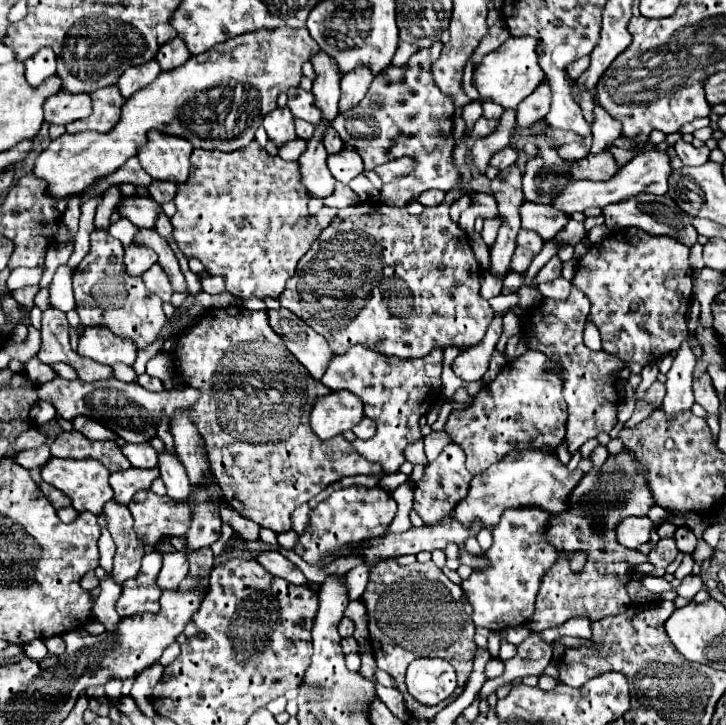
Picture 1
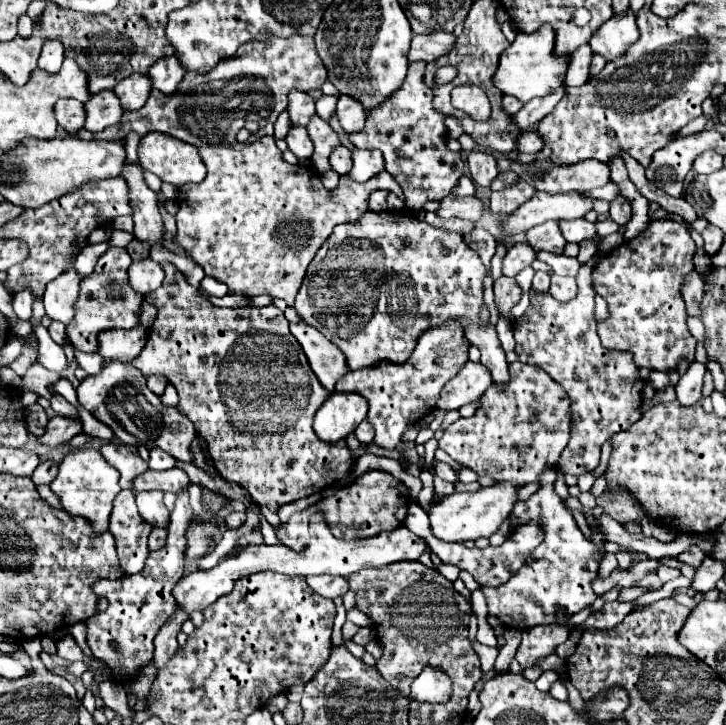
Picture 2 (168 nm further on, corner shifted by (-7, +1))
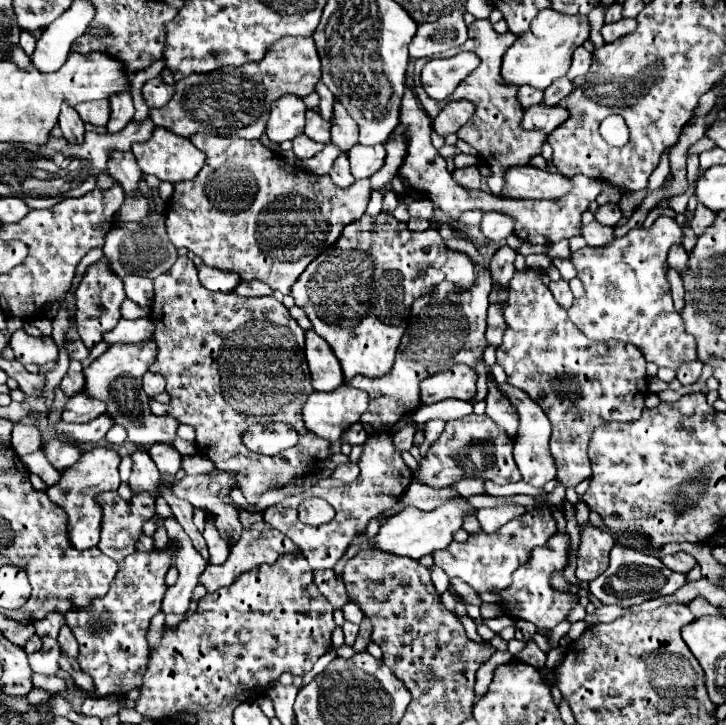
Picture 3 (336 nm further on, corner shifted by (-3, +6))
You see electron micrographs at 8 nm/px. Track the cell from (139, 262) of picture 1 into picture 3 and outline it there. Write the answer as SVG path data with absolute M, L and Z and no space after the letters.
M126 276L124 290L126 290L126 298L130 298L132 302L136 302L142 308L150 308L150 304L154 302L154 290L152 290L152 282L148 278Z

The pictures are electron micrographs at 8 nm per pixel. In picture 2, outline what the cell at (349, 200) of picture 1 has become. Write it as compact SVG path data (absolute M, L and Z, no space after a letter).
M314 115L310 119L306 129L308 129L308 135L310 135L312 143L314 143L314 155L310 159L312 167L316 171L330 171L332 167L328 165L328 155L340 143L336 131L330 125L326 125L318 115Z

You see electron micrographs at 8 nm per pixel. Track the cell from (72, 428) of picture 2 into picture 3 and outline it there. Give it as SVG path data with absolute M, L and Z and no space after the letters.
M80 392L78 396L72 396L66 404L66 410L62 414L64 422L90 422L106 412L106 404L100 400L94 400L92 396L86 396Z

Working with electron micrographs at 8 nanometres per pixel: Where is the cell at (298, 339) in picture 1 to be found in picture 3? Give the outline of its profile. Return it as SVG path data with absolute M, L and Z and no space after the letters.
M314 330L306 332L306 362L312 376L314 390L330 392L334 388L340 388L344 382L342 368L334 352L330 352L330 346L326 340L322 340Z

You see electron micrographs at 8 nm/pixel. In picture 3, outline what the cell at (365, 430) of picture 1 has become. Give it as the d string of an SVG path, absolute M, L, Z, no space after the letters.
M358 422L358 424L352 424L346 432L344 432L344 436L342 436L342 440L344 442L348 442L348 444L364 444L366 442L366 430L364 430L364 426Z

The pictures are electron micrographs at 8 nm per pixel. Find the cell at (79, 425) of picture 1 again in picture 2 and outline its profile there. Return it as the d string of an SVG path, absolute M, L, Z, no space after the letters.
M54 395L52 397L52 409L58 413L58 415L66 415L66 417L80 417L76 407L72 403L68 403L62 395Z

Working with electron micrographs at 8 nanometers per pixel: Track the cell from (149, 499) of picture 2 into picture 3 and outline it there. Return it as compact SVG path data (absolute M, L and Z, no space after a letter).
M146 450L132 452L132 476L130 476L130 488L134 492L156 492L158 490L158 478L160 472L156 464L150 460Z

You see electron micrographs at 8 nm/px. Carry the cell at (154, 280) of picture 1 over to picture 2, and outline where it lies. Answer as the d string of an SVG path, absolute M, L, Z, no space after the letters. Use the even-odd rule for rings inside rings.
M166 263L164 271L164 283L154 293L146 295L146 301L154 303L160 313L152 325L146 349L142 349L132 365L142 375L164 375L178 389L178 409L194 423L196 433L208 443L210 457L214 459L220 477L238 483L248 491L256 507L266 507L272 513L348 477L356 459L346 441L324 443L312 429L312 417L316 413L314 405L316 401L326 401L330 393L326 393L326 389L318 385L314 373L310 373L302 347L288 331L288 319L284 313L274 305L240 309L214 307L198 295L198 289L188 285L186 277L172 263ZM286 385L300 385L302 389L286 391L282 389Z

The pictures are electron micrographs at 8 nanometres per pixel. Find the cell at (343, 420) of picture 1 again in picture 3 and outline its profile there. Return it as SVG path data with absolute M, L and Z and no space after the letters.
M340 386L334 392L312 392L302 408L302 418L312 434L336 442L350 424L360 422L366 408L366 392L352 386Z

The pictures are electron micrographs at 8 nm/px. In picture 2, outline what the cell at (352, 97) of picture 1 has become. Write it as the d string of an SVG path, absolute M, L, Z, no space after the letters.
M342 93L338 95L336 115L338 115L340 125L344 127L346 133L360 131L364 127L364 121L366 121L366 109L362 109L362 103L354 97L344 97Z

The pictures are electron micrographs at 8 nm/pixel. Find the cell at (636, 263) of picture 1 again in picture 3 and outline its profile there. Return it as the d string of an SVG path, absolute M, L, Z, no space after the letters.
M660 216L650 228L634 228L626 236L616 238L606 248L584 246L582 250L572 254L572 264L576 268L576 276L584 284L584 296L578 298L568 316L572 324L590 340L618 340L624 344L634 344L646 362L654 362L656 366L666 366L676 370L680 364L696 360L696 340L684 330L682 316L674 310L670 284L666 280L666 256L674 242L682 240L682 226L676 224L674 218Z

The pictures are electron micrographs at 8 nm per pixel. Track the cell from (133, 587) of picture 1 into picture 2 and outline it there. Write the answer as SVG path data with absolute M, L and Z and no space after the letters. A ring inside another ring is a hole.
M182 489L182 493L176 493L176 505L170 515L166 545L160 551L154 551L148 555L146 565L140 573L122 575L120 579L98 579L92 585L92 591L96 595L104 595L110 601L110 605L106 611L86 621L86 627L88 627L86 641L94 657L102 659L112 669L114 679L122 679L122 681L134 679L138 669L142 669L146 663L152 661L152 653L154 653L152 641L158 635L158 629L170 619L170 613L174 613L176 609L172 587L184 575L186 527L190 525L190 519L194 517L188 497L190 497L188 489ZM112 641L118 645L116 651L114 647L110 647Z

